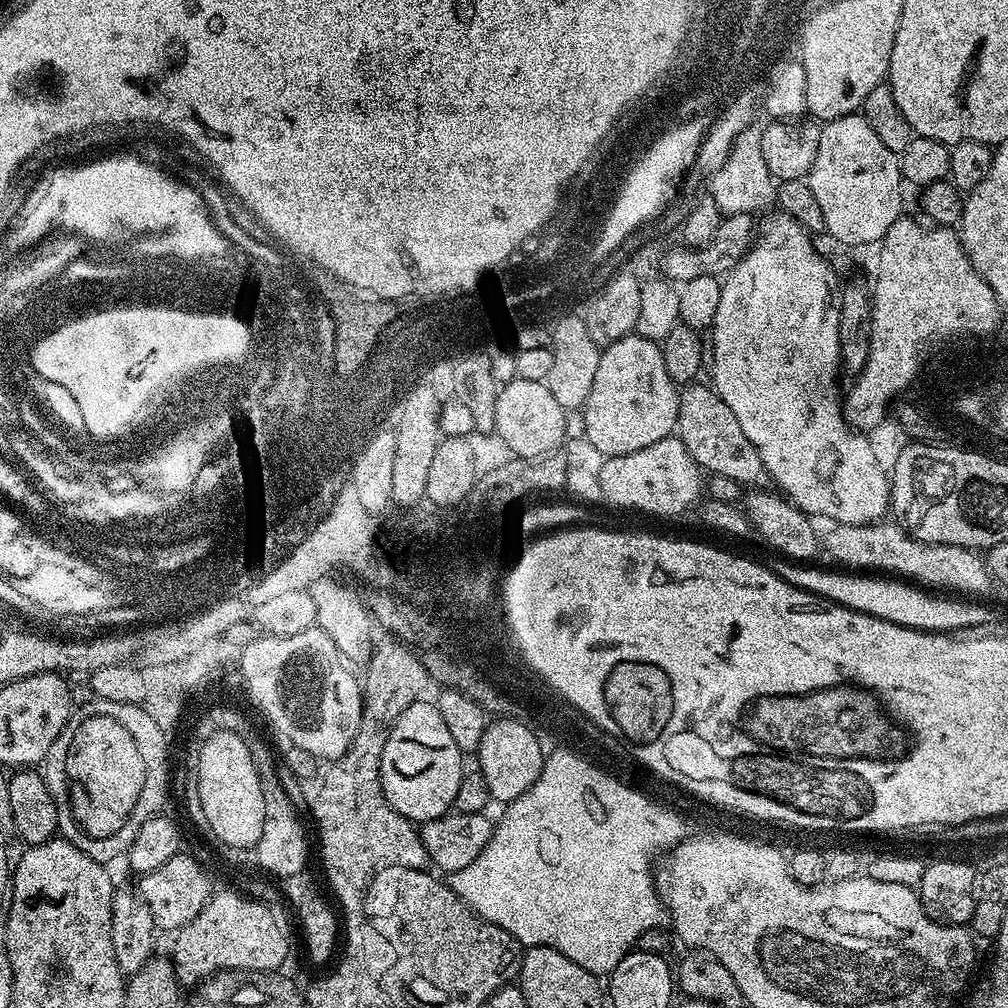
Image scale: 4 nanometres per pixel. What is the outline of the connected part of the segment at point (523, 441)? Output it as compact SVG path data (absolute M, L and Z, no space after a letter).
M519 378L511 380L506 385L503 385L496 393L496 426L494 429L495 435L498 437L499 443L501 445L505 444L506 447L509 448L510 451L513 452L513 457L523 458L525 461L530 458L534 458L535 456L547 456L549 452L555 452L557 449L561 447L565 443L565 431L564 431L564 415L566 409L558 404L557 399L550 394L550 390L547 388L544 382L539 380L521 380Z

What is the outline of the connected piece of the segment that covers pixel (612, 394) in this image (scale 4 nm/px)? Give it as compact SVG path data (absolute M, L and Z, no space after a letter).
M635 334L615 340L603 349L598 358L594 382L582 407L585 418L585 434L594 450L604 458L630 454L642 450L654 442L661 442L676 432L676 419L680 409L678 385L666 372L661 345Z

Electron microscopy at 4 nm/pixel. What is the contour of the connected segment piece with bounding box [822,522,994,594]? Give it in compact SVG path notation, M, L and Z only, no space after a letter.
M877 522L874 524L863 524L862 526L854 526L853 524L836 524L835 526L829 527L832 528L828 532L828 537L825 535L822 540L822 548L826 553L829 552L834 559L837 560L837 565L843 566L848 570L879 570L884 574L895 574L897 577L903 578L908 582L915 582L917 585L923 586L928 590L943 590L948 594L970 594L966 592L984 592L988 587L993 587L994 581L990 573L988 573L988 565L985 562L985 559L981 556L979 551L973 550L971 548L963 548L962 546L950 546L949 544L927 544L921 540L916 540L913 536L908 535L907 531L903 527L900 528L896 524L888 524L889 522Z

